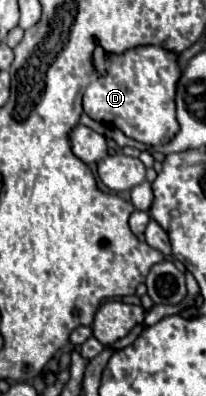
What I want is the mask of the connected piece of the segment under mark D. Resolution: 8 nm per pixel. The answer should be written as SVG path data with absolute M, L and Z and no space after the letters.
M139 46L133 50L127 50L125 54L109 56L111 66L107 70L107 76L99 76L97 82L93 82L89 88L85 88L83 94L83 108L85 112L105 124L113 124L121 132L125 132L129 138L149 146L165 146L175 138L179 132L179 122L175 118L175 84L179 80L179 66L177 66L177 54L167 52L161 46Z

